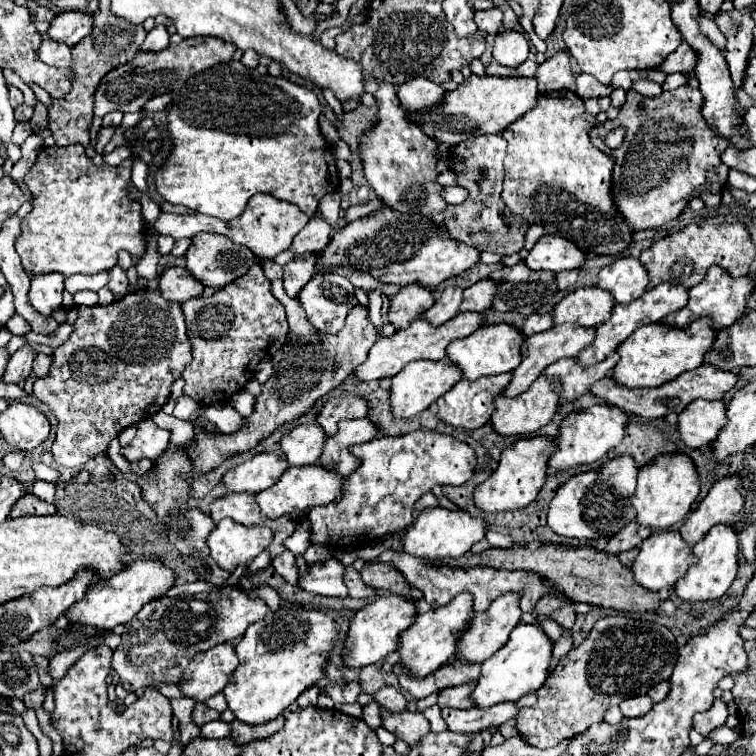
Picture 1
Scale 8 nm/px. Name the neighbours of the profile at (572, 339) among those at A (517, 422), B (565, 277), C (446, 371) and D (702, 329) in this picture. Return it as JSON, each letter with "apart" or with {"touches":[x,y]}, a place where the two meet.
{"A":{"touches":[521,392]},"B":"apart","C":"apart","D":"apart"}

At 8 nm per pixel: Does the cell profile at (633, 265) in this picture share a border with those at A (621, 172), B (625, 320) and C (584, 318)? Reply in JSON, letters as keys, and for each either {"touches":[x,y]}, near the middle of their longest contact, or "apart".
{"A":"apart","B":{"touches":[632,300]},"C":{"touches":[608,292]}}

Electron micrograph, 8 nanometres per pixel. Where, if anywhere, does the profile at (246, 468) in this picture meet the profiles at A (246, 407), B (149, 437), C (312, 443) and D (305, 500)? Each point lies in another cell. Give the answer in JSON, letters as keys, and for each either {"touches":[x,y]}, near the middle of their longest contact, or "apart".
{"A":"apart","B":"apart","C":{"touches":[284,457]},"D":{"touches":[273,484]}}

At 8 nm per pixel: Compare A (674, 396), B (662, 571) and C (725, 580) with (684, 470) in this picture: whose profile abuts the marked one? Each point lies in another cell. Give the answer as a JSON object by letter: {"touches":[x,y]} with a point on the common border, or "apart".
{"A":"apart","B":{"touches":[660,529]},"C":"apart"}

